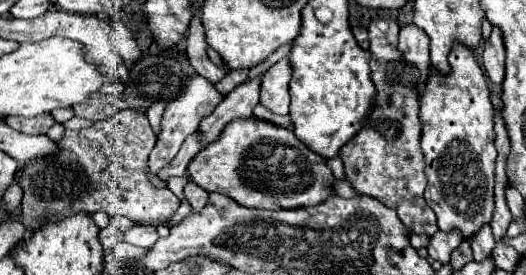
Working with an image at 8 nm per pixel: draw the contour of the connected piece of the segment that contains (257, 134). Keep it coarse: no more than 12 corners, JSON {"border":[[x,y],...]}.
{"border":[[232,120],[190,180],[248,208],[334,196],[334,174],[292,130]]}

